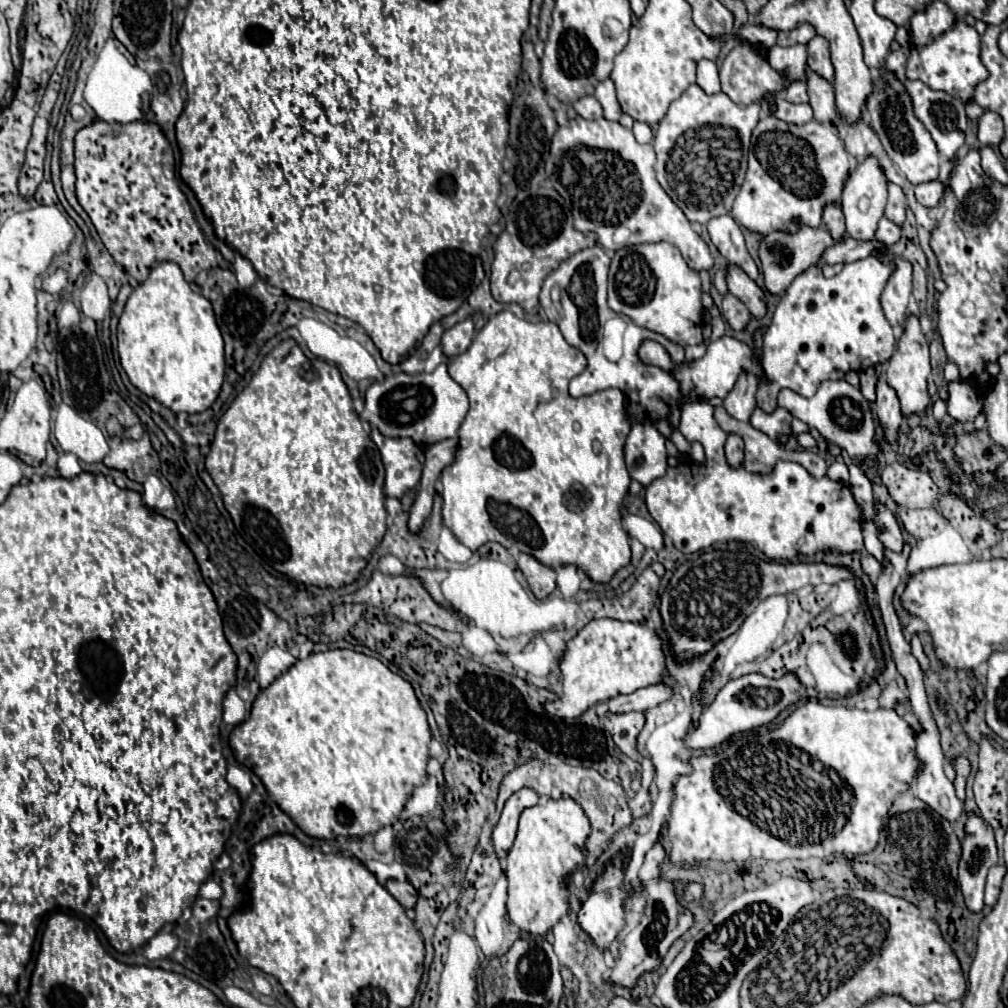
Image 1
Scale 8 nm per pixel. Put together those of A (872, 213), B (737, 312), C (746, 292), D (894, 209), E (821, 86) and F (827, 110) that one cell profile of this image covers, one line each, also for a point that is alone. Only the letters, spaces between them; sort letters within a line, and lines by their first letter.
A
B
C
D
E F

